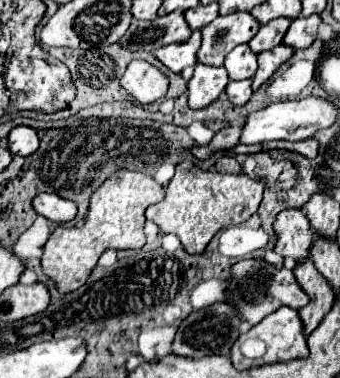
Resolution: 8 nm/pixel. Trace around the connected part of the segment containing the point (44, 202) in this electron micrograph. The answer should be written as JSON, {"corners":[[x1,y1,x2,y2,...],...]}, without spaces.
{"corners":[[40,193,32,199,32,207,38,215,54,221,54,223,68,223,76,215,76,205,68,199,58,197,56,193]]}

